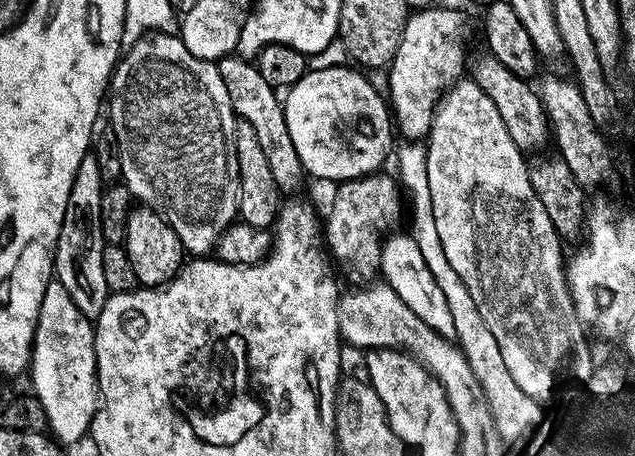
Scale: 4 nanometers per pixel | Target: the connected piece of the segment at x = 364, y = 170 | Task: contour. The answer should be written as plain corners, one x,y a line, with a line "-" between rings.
331,65
328,69
308,68
304,77
282,98
285,123
289,127
289,139
297,147
304,170
323,181
340,183
364,177
382,170
383,156
391,145
393,117
386,100
371,86
368,78
358,68
346,69
343,65

